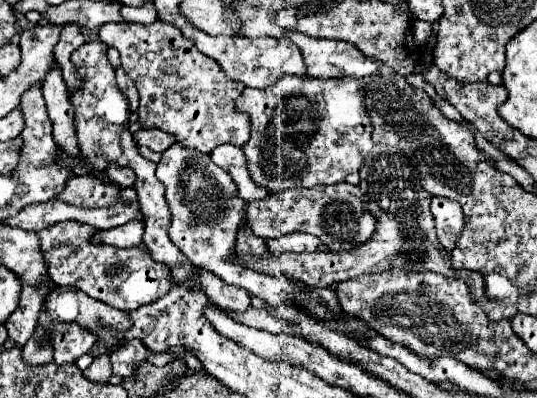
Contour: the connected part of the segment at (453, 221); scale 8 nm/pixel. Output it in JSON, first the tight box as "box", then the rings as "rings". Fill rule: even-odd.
{"box":[431,197,463,249],"rings":[[[447,197],[431,199],[431,213],[435,217],[435,229],[441,245],[453,249],[463,231],[463,211],[461,205]]]}

